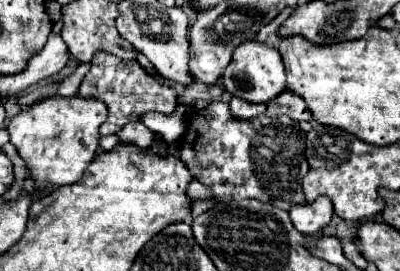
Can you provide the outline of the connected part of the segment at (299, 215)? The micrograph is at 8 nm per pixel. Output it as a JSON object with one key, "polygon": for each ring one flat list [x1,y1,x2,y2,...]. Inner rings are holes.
{"polygon":[[322,195,311,204,293,204,289,216,299,232,319,234,331,221,333,204,327,196]]}

